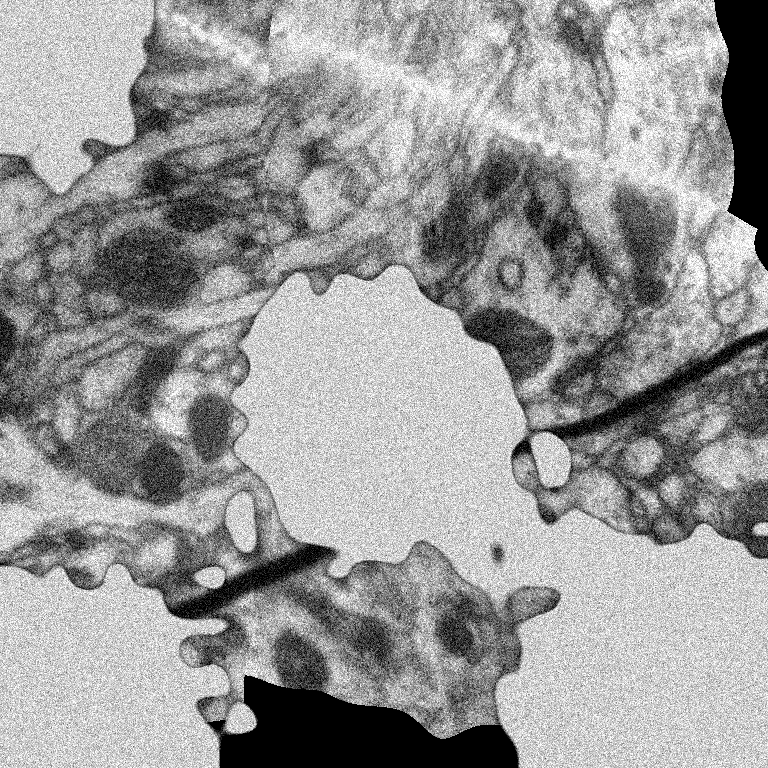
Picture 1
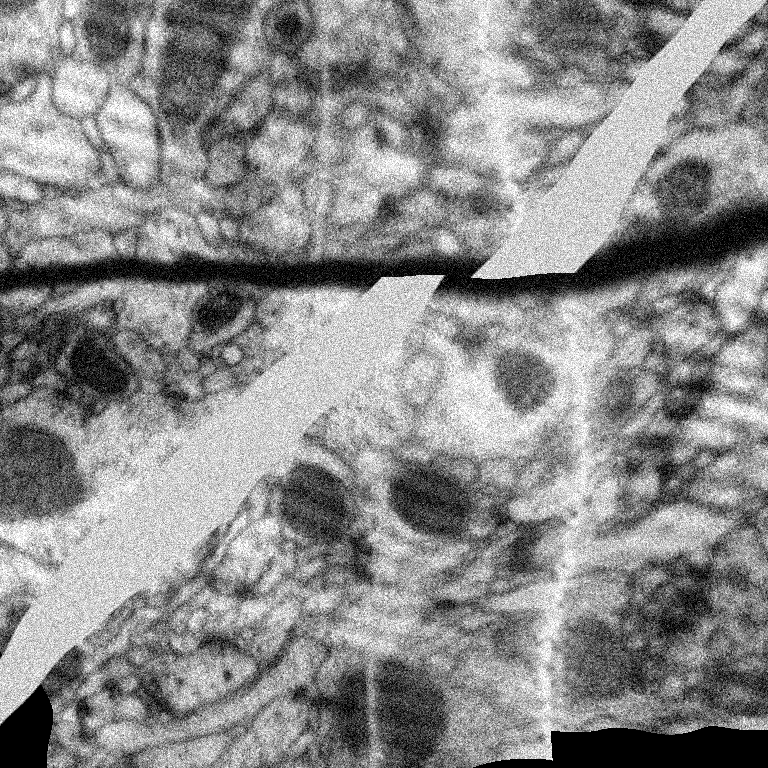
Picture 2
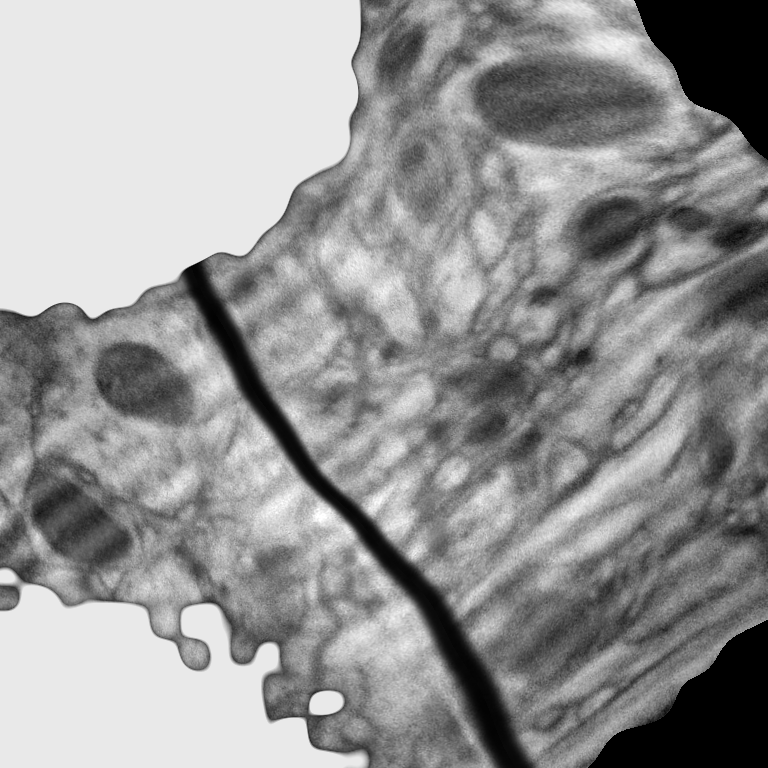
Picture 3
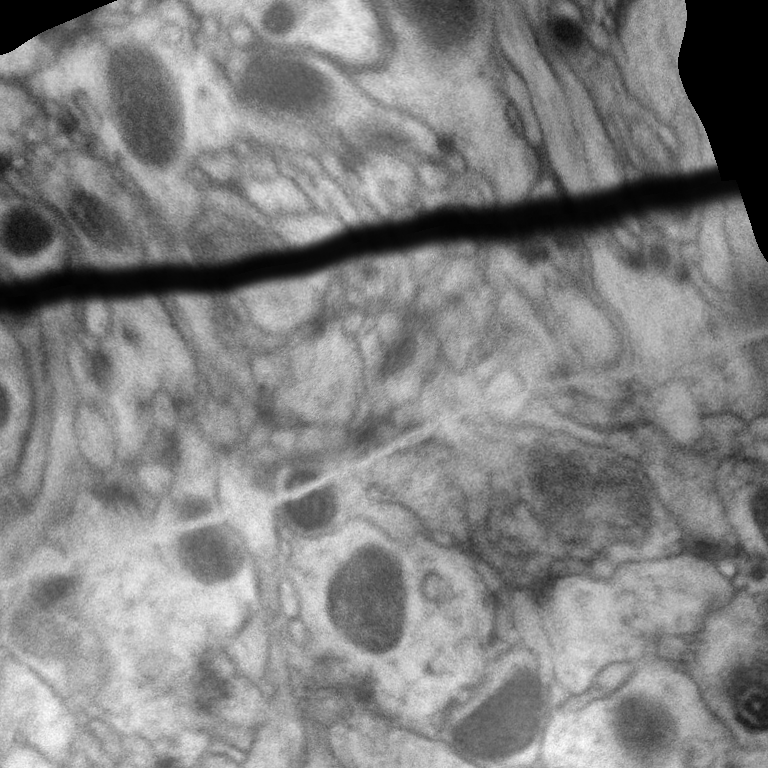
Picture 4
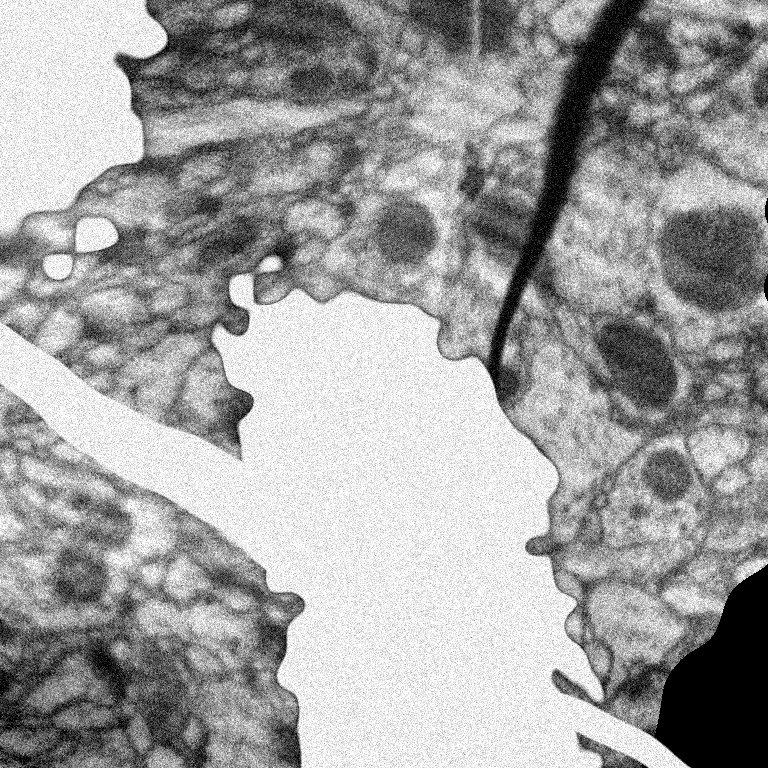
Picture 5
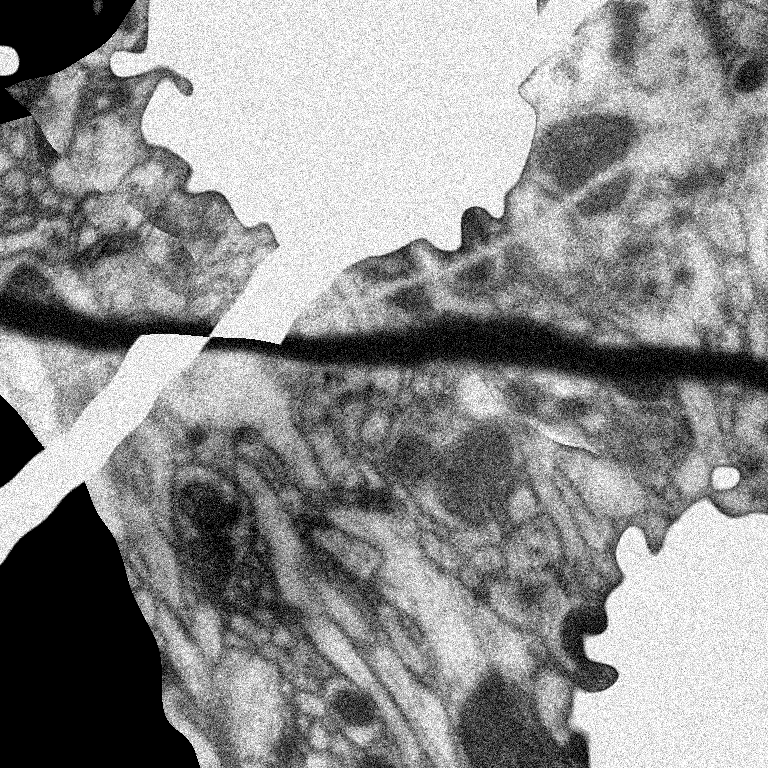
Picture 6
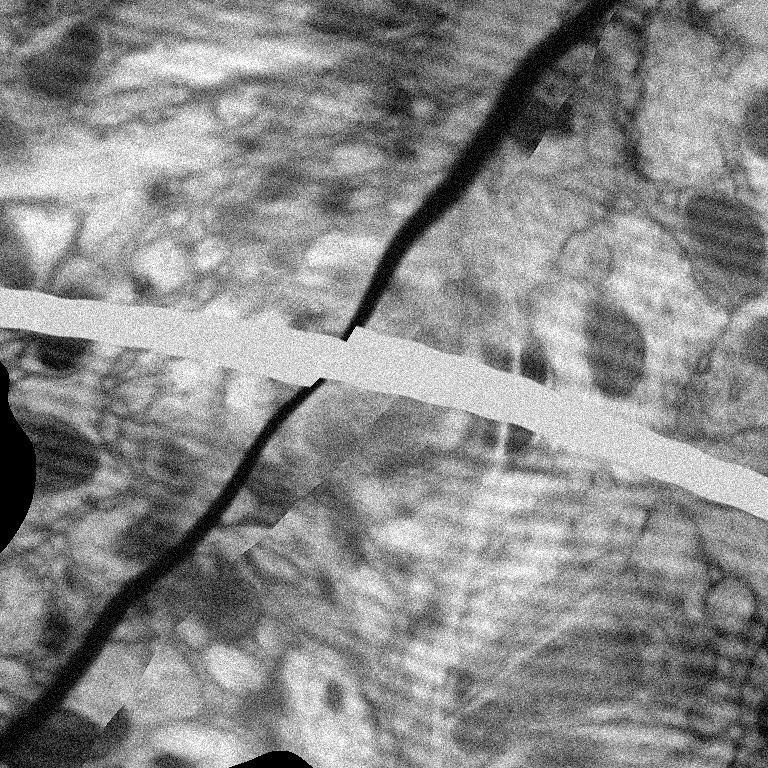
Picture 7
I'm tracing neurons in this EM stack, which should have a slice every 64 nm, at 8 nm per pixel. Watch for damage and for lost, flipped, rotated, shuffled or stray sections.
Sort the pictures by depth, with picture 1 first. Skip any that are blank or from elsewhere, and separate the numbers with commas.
1, 6, 4, 3, 7, 5, 2

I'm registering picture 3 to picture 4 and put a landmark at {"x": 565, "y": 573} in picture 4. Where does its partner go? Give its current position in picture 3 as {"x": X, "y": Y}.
{"x": 200, "y": 581}

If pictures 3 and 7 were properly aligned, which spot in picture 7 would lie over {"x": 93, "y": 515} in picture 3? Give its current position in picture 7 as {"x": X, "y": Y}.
{"x": 711, "y": 243}

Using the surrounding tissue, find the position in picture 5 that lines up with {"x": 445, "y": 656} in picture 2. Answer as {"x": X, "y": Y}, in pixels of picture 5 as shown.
{"x": 410, "y": 52}

